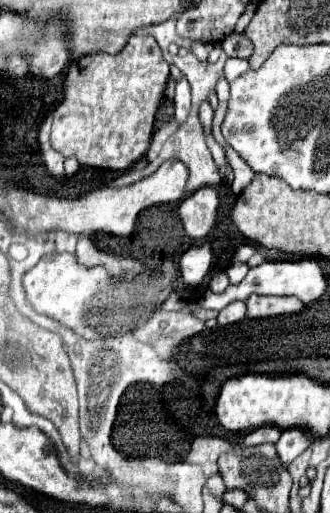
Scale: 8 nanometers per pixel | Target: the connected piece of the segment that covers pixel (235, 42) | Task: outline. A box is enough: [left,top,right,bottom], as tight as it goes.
[221,32,253,58]

